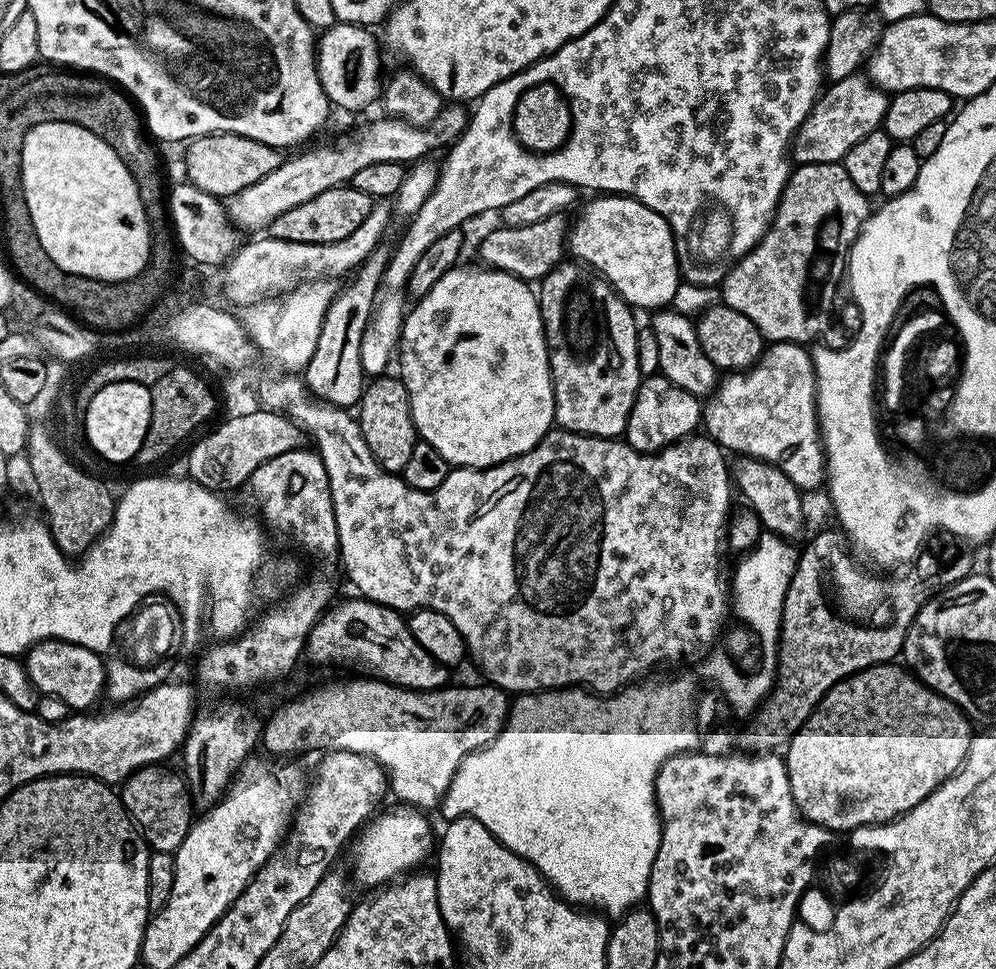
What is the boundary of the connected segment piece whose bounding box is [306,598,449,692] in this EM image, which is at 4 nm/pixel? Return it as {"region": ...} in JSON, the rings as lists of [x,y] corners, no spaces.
{"region":[[[355,598],[333,603],[308,635],[307,659],[316,664],[357,664],[375,679],[415,692],[433,692],[449,683],[449,669],[439,664],[410,634],[408,621],[393,608]]]}

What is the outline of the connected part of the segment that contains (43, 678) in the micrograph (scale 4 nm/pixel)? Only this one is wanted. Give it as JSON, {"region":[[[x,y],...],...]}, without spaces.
{"region":[[[44,640],[32,645],[23,661],[24,669],[30,674],[30,682],[34,682],[40,695],[62,698],[69,710],[91,709],[88,707],[105,691],[105,657],[86,646],[78,646],[65,640]]]}

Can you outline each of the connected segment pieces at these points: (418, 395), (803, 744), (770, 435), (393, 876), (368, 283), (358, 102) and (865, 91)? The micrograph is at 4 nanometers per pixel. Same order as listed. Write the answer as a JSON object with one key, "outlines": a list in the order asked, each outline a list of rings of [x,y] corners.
{"outlines":[[[[457,266],[448,269],[446,274],[442,274],[442,278],[438,278],[438,282],[434,282],[434,286],[428,293],[419,297],[415,301],[416,309],[409,311],[404,317],[404,329],[400,331],[400,342],[398,345],[398,364],[400,360],[399,379],[403,380],[408,397],[410,398],[410,410],[414,418],[414,426],[418,433],[419,439],[425,440],[430,446],[434,446],[434,450],[438,450],[438,454],[442,454],[442,458],[448,460],[449,465],[459,466],[461,468],[488,468],[491,464],[501,464],[504,460],[513,460],[515,456],[526,454],[531,448],[539,442],[539,440],[547,434],[553,427],[556,418],[556,403],[554,402],[554,390],[552,389],[552,368],[548,365],[548,344],[544,341],[544,323],[540,317],[540,302],[535,291],[530,289],[529,281],[520,280],[516,276],[512,276],[508,272],[500,272],[498,269],[477,266],[478,268],[464,268],[465,266]]],[[[899,663],[876,664],[873,668],[847,676],[824,695],[818,707],[812,711],[812,717],[798,731],[791,733],[787,741],[788,752],[786,751],[784,756],[784,764],[788,767],[790,794],[794,794],[797,813],[808,823],[827,828],[832,834],[836,832],[851,834],[855,828],[865,828],[868,824],[886,824],[889,820],[894,820],[897,816],[909,812],[914,806],[918,806],[918,802],[925,800],[938,785],[945,784],[964,765],[964,759],[968,756],[974,735],[974,729],[971,727],[973,728],[973,725],[968,717],[956,705],[950,703],[945,696],[939,696],[937,692],[921,684],[911,671],[905,670]]],[[[800,342],[769,343],[752,367],[725,375],[702,408],[703,431],[721,448],[732,454],[753,456],[780,468],[782,474],[801,490],[816,488],[819,484],[821,487],[826,480],[824,441],[816,416],[816,371],[812,365],[812,352],[804,348],[807,347]]],[[[407,806],[395,807],[389,812],[381,811],[375,818],[369,820],[355,841],[355,844],[357,843],[356,857],[352,860],[352,872],[356,875],[358,883],[372,888],[368,890],[379,889],[381,886],[419,869],[423,865],[420,863],[431,852],[432,855],[434,852],[432,824],[424,817],[427,815],[423,811]]],[[[375,248],[364,259],[363,264],[349,279],[353,280],[337,291],[331,306],[326,310],[326,318],[318,334],[318,346],[314,346],[314,354],[302,370],[302,379],[317,401],[346,409],[359,405],[360,396],[366,387],[366,377],[362,370],[362,334],[366,330],[366,322],[376,300],[376,288],[388,265],[390,252],[386,248]]],[[[337,24],[332,28],[325,28],[319,33],[316,42],[316,69],[318,78],[322,82],[322,90],[328,95],[329,105],[345,108],[348,112],[360,112],[372,103],[379,101],[382,96],[382,76],[380,80],[380,52],[381,45],[371,36],[369,29],[363,24]]],[[[855,74],[829,83],[816,98],[816,104],[792,137],[790,156],[797,165],[838,164],[850,150],[884,123],[890,96],[876,87],[867,75]]]]}

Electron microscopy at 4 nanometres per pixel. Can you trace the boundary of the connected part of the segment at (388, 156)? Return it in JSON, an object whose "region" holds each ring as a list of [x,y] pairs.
{"region":[[[448,102],[438,118],[434,118],[434,122],[423,126],[408,124],[395,118],[383,119],[370,121],[365,128],[357,130],[353,140],[348,140],[337,148],[314,148],[301,156],[289,155],[282,166],[278,166],[278,170],[266,174],[266,178],[254,182],[254,186],[246,186],[246,190],[238,190],[238,194],[227,197],[227,219],[240,230],[267,229],[274,218],[278,218],[278,214],[286,214],[286,210],[294,210],[294,206],[302,206],[302,202],[310,202],[310,198],[318,198],[318,194],[326,190],[341,187],[345,182],[350,182],[354,174],[358,174],[358,170],[363,170],[365,166],[374,166],[374,162],[398,162],[407,165],[409,162],[425,159],[435,148],[443,149],[451,145],[464,133],[470,112],[463,103]]]}

